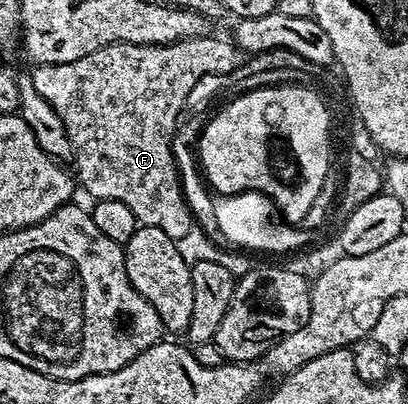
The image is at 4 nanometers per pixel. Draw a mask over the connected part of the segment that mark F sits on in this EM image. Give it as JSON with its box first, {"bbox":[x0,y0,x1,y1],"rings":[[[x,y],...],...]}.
{"bbox":[32,37,240,240],"rings":[[[214,37],[180,40],[172,44],[117,42],[96,52],[88,52],[88,56],[80,56],[80,60],[72,60],[68,64],[34,66],[32,70],[36,92],[40,92],[40,96],[52,104],[56,116],[64,120],[68,140],[74,149],[73,169],[81,189],[83,186],[94,200],[120,200],[120,204],[128,204],[141,225],[160,228],[160,232],[175,240],[187,235],[196,225],[182,191],[174,158],[177,114],[201,77],[209,74],[230,76],[240,65],[240,51],[235,43]]]}

